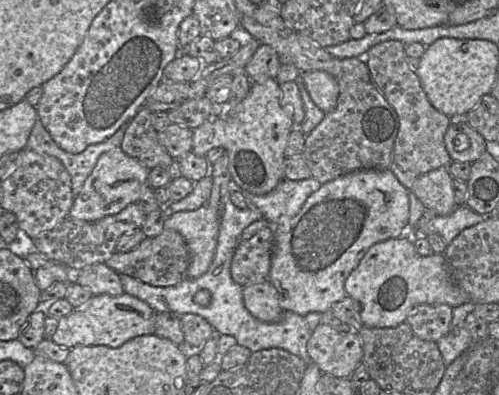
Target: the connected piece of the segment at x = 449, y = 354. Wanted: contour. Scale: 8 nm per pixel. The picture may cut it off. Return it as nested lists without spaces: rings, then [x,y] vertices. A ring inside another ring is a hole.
[[[473,302],[454,307],[448,333],[437,340],[437,346],[446,367],[479,341],[465,327],[465,319],[474,309]]]

